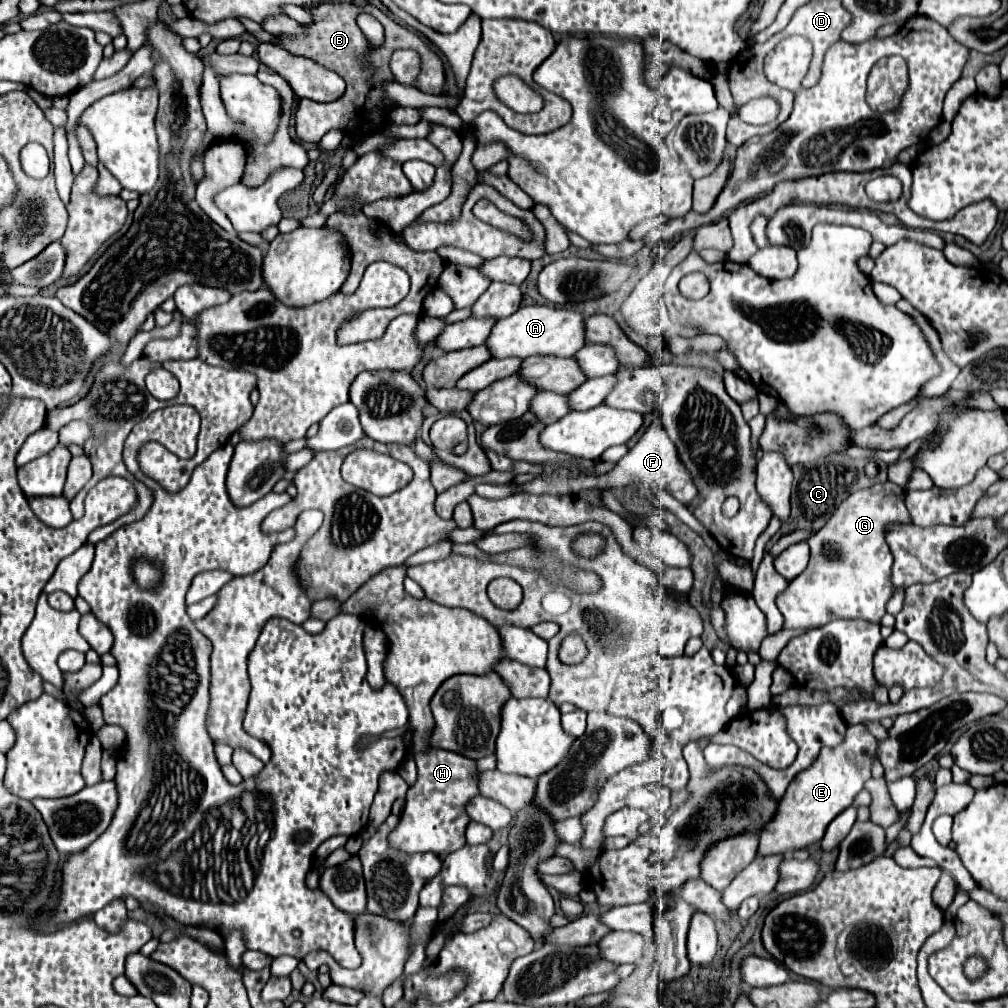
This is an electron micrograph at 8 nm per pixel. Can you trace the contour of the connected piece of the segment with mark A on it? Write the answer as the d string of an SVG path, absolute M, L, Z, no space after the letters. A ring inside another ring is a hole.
M521 306L513 316L497 320L491 336L487 338L487 348L495 358L509 356L535 356L535 354L551 354L551 356L575 356L585 346L585 318L581 312L569 308L553 308L553 306Z

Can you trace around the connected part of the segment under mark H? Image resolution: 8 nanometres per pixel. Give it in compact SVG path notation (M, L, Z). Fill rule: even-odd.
M437 748L429 752L417 752L415 762L419 776L407 792L399 826L389 836L389 844L403 852L433 852L447 856L467 844L465 830L471 818L467 816L465 806L471 802L471 798L479 796L477 762Z

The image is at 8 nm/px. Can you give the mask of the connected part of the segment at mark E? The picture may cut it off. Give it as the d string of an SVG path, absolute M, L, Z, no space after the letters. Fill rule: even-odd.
M865 724L849 726L847 734L839 746L821 748L817 760L809 768L799 772L793 778L793 782L789 784L785 796L781 798L783 804L779 804L779 820L775 820L775 824L771 824L771 828L767 828L767 832L763 832L763 836L761 836L759 854L793 852L793 850L799 850L799 848L805 848L805 846L819 842L823 838L827 826L831 824L831 820L853 804L855 796L861 792L865 782L871 778L871 764L875 758L877 758L877 738L869 732L869 728Z

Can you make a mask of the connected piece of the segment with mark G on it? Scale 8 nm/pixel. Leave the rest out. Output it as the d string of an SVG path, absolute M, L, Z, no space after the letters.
M883 482L853 492L837 508L835 516L807 540L811 546L809 566L777 596L777 606L785 618L783 628L819 628L839 618L881 622L887 612L885 606L895 592L891 584L893 554L885 542L885 526L910 523L913 521L901 486Z

